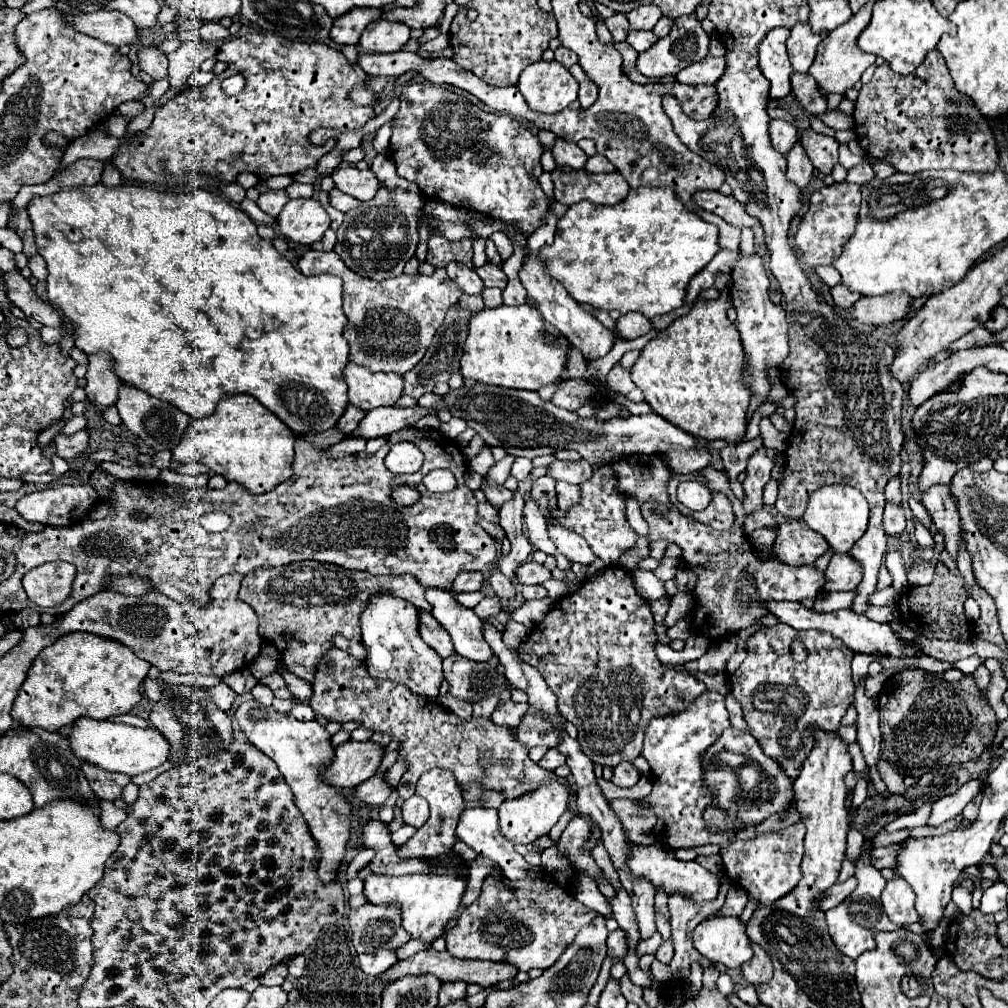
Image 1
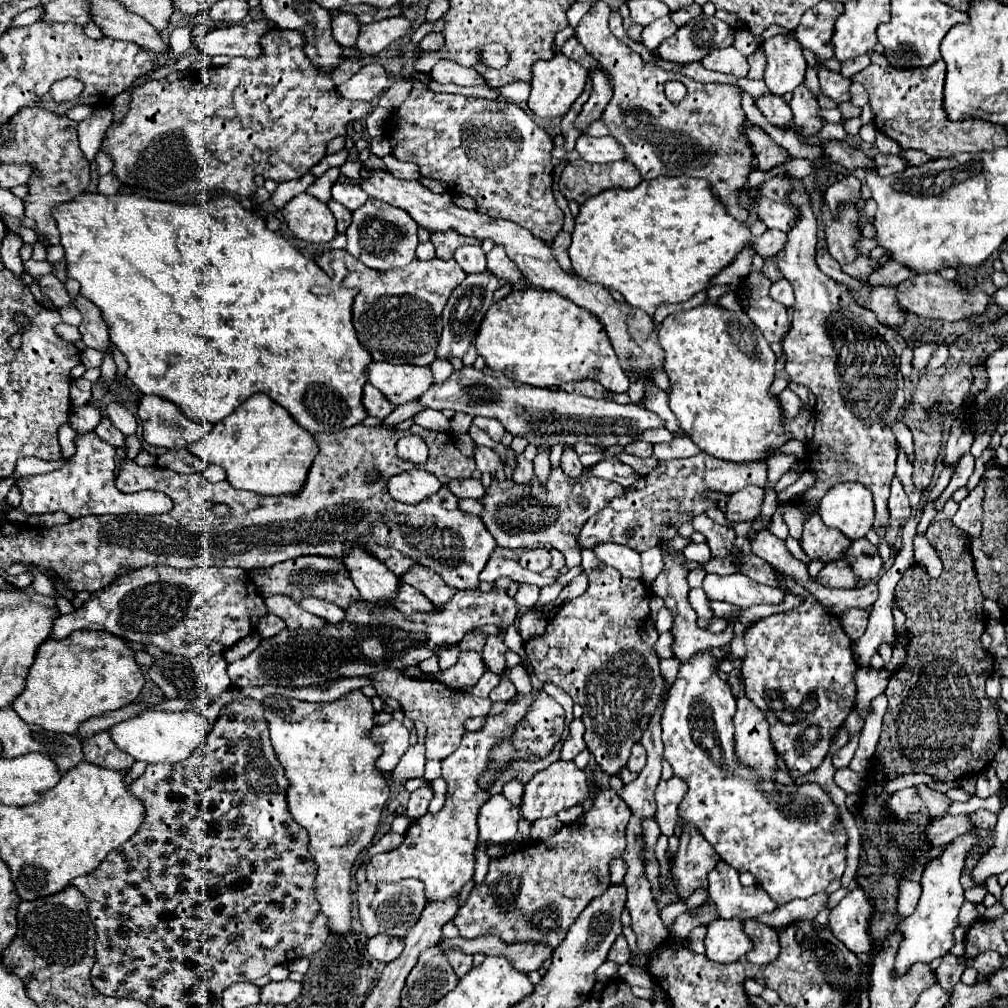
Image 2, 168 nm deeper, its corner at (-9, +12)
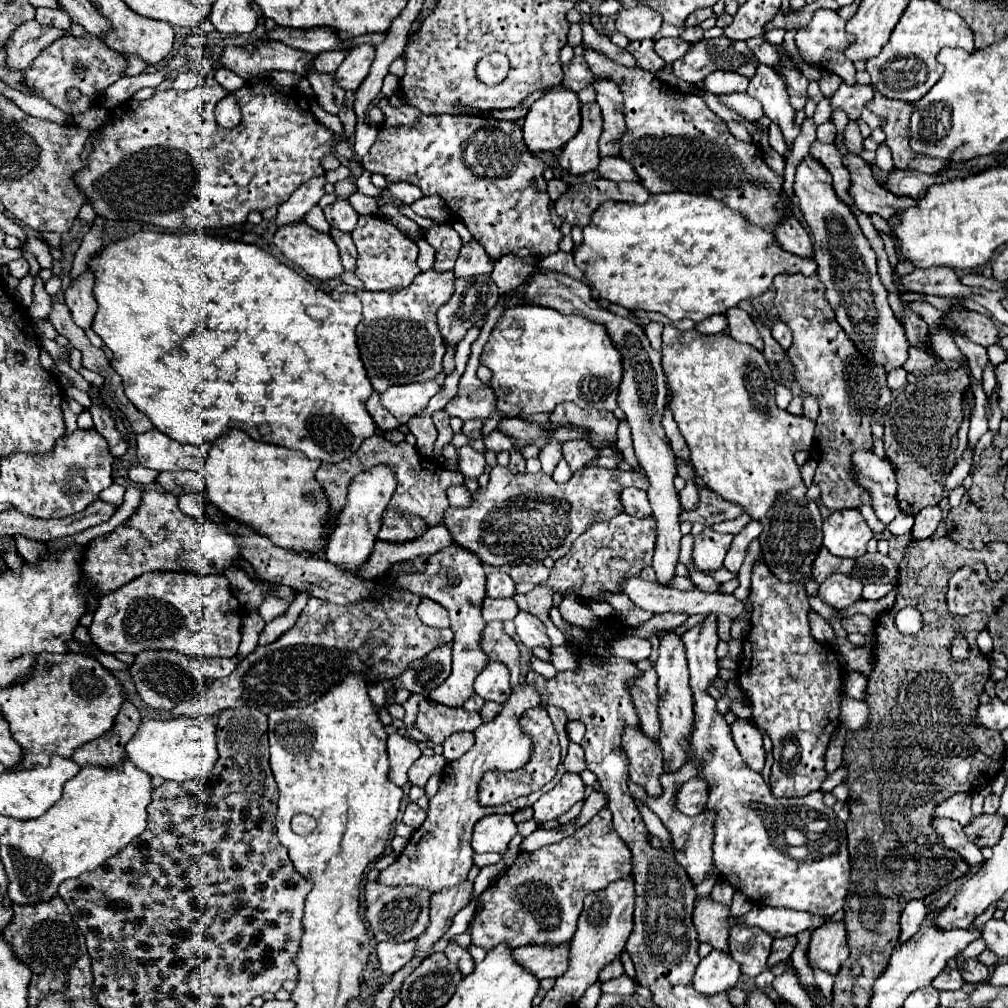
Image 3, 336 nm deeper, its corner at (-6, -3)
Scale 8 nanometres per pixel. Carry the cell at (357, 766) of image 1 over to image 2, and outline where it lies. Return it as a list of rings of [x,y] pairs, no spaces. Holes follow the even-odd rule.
[[[393,719],[385,725],[377,725],[371,737],[375,737],[375,741],[381,741],[383,745],[383,755],[379,757],[377,767],[383,773],[391,773],[395,765],[401,761],[403,753],[409,749],[409,731],[405,729],[403,723]]]

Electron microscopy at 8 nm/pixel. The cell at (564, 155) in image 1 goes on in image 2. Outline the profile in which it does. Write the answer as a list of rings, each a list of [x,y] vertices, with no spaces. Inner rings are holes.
[[[583,135],[583,137],[577,139],[575,151],[587,163],[613,163],[613,161],[625,159],[623,147],[611,135],[607,135],[607,137],[589,137],[589,135]]]

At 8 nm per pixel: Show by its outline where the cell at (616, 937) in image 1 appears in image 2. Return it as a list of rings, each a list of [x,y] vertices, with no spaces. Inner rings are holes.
[[[619,935],[619,937],[615,939],[615,943],[613,943],[607,959],[611,959],[611,961],[617,963],[617,965],[627,963],[627,959],[629,959],[629,947],[627,947],[627,941],[625,941],[623,935]]]

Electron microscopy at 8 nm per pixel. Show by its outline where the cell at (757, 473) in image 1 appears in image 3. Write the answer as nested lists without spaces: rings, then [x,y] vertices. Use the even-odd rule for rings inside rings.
[[[706,528],[698,536],[694,536],[694,564],[702,572],[718,570],[722,566],[722,560],[726,556],[726,550],[732,544],[732,534],[722,534]]]

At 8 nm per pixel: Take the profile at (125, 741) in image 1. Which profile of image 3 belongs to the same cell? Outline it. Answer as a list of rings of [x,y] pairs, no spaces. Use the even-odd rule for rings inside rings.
[[[170,718],[170,720],[142,720],[134,738],[126,744],[126,758],[150,776],[164,780],[194,780],[208,774],[218,758],[216,752],[216,724],[212,718]]]

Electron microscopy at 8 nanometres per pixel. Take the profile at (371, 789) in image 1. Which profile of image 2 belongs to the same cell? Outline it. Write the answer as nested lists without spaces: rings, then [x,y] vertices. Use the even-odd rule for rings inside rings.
[[[417,743],[413,747],[407,749],[407,753],[403,755],[403,759],[399,761],[399,765],[393,771],[393,783],[405,783],[407,779],[413,777],[423,777],[425,771],[425,745]]]

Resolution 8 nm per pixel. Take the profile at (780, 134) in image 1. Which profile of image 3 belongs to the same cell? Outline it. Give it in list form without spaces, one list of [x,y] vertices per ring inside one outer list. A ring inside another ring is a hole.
[[[724,94],[724,96],[720,96],[720,102],[730,106],[732,110],[736,110],[746,120],[760,120],[764,116],[760,102],[748,94]]]

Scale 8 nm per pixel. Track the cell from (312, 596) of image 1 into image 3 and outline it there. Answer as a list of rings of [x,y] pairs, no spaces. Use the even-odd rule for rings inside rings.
[[[422,598],[420,600],[420,604],[418,604],[418,618],[424,624],[434,626],[434,628],[446,628],[446,626],[450,626],[450,618],[448,618],[446,608],[442,608],[440,604],[436,604],[430,598]]]

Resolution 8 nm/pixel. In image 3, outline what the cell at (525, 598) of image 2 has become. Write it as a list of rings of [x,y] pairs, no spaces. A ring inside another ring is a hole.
[[[520,610],[518,616],[514,618],[514,626],[516,626],[516,634],[524,646],[528,646],[528,648],[544,646],[550,650],[550,640],[546,636],[544,624],[534,614]]]

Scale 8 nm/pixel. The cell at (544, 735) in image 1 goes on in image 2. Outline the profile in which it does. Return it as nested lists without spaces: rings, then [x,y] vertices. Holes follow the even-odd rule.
[[[531,689],[529,695],[517,695],[511,705],[507,705],[499,715],[487,715],[485,725],[475,733],[465,733],[461,739],[459,749],[441,761],[443,765],[443,779],[447,783],[447,799],[439,813],[427,813],[425,817],[419,817],[413,821],[405,833],[405,841],[387,853],[371,857],[367,865],[367,879],[371,883],[391,883],[405,877],[415,877],[425,883],[425,895],[429,901],[443,901],[453,895],[457,895],[463,885],[473,877],[473,865],[475,865],[475,847],[479,843],[477,839],[477,815],[481,805],[495,793],[501,793],[503,779],[515,777],[523,785],[531,779],[531,775],[537,771],[535,765],[523,767],[523,769],[511,769],[511,773],[503,773],[499,777],[499,785],[495,789],[489,789],[483,793],[483,789],[477,787],[477,777],[483,773],[483,765],[487,765],[487,753],[491,753],[491,745],[497,745],[511,733],[511,725],[527,713],[527,705],[531,705],[533,697],[537,697],[539,689]]]

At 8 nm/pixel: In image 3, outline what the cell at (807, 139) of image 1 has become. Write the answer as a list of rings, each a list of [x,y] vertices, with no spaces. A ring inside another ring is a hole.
[[[860,156],[844,158],[844,164],[850,166],[850,174],[852,174],[852,186],[848,194],[860,212],[878,214],[884,220],[888,220],[896,212],[914,204],[912,198],[892,194],[880,182],[876,182],[872,168]]]

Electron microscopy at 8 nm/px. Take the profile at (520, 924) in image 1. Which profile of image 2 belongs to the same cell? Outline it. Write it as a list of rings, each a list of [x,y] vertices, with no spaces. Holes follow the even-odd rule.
[[[601,789],[595,797],[595,803],[585,811],[575,823],[563,825],[563,829],[543,841],[527,841],[525,847],[515,849],[513,853],[493,859],[489,863],[489,873],[483,883],[475,885],[469,899],[459,907],[453,923],[465,939],[475,939],[479,935],[497,935],[503,941],[523,943],[523,941],[547,941],[547,945],[557,947],[567,929],[579,917],[579,913],[595,899],[599,893],[605,893],[611,885],[609,863],[625,851],[625,827],[631,817],[629,807],[613,789]]]

